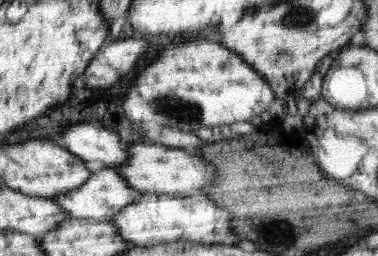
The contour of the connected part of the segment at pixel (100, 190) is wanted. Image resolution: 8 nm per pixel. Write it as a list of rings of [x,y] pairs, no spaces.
[[[103,168],[92,174],[90,181],[77,190],[69,190],[67,194],[59,194],[59,197],[53,198],[53,202],[62,208],[70,218],[89,219],[97,222],[112,222],[114,216],[129,207],[139,198],[141,191],[137,191],[127,183],[127,179],[113,168]]]

